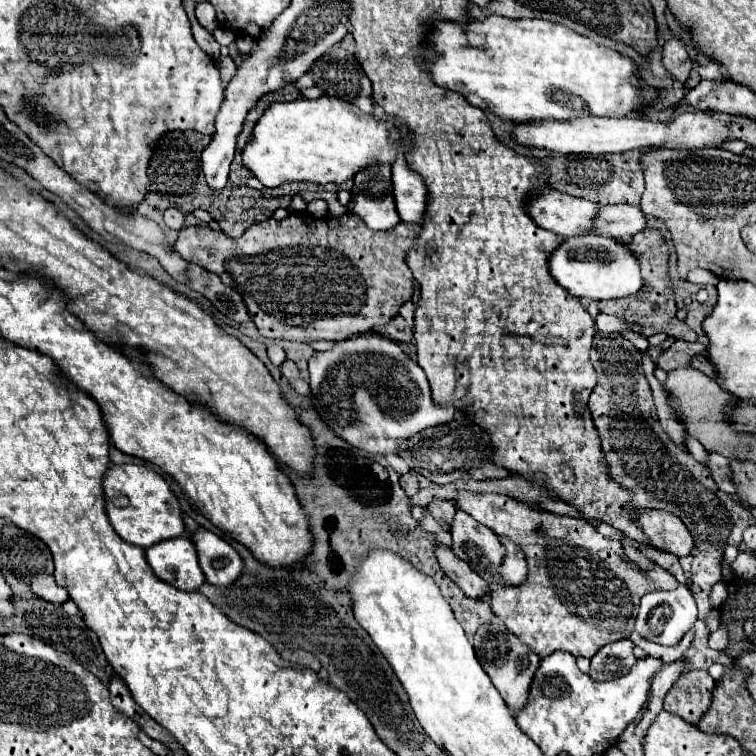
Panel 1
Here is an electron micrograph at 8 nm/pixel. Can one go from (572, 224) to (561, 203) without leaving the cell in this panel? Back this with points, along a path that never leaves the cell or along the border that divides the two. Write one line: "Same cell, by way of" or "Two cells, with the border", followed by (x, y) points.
Same cell, by way of (564, 214)

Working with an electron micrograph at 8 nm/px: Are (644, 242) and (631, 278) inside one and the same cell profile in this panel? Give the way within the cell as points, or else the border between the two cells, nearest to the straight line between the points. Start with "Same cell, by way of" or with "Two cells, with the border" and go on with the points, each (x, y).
Two cells, with the border (599, 301), (627, 298), (640, 293), (643, 286), (640, 263), (626, 243)

